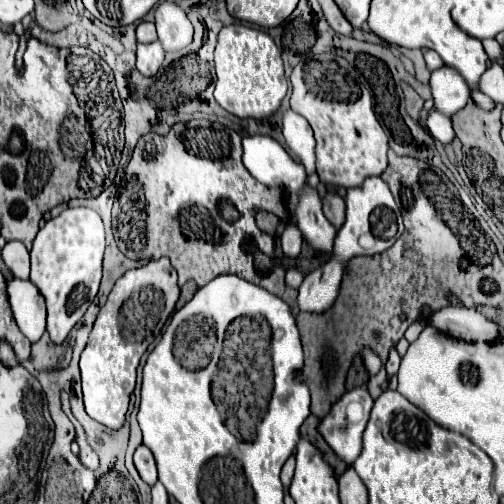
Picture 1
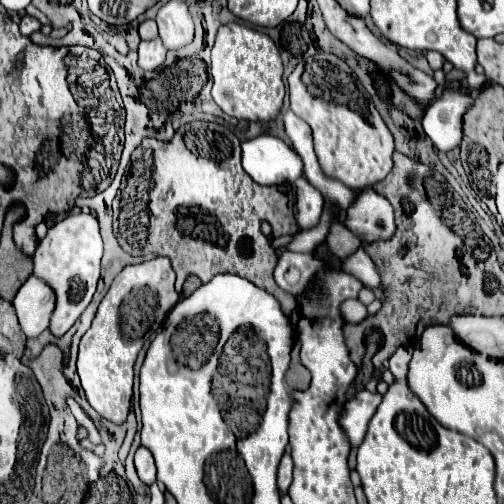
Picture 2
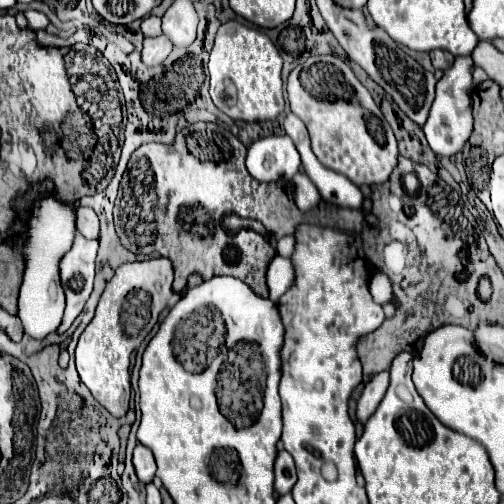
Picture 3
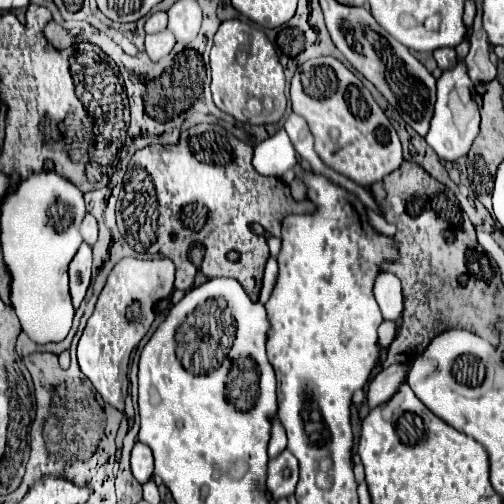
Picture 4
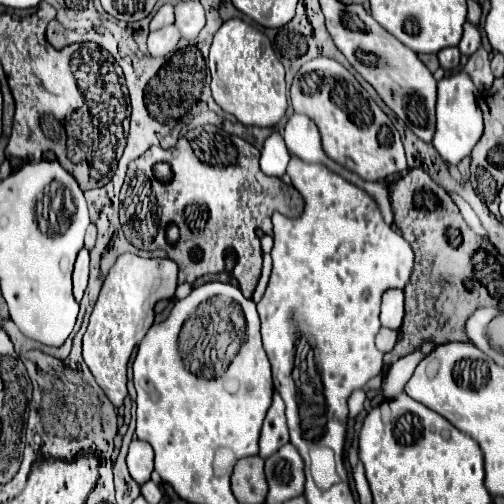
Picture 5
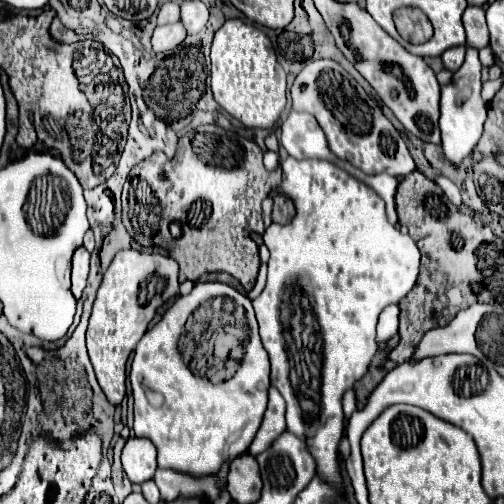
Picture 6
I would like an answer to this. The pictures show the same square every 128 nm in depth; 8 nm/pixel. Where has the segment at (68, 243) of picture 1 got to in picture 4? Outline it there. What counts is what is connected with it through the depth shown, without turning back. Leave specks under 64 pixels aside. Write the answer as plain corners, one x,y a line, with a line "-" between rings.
82,244
70,264
70,294
74,308
80,306
90,286
90,268
92,268
92,248
88,244

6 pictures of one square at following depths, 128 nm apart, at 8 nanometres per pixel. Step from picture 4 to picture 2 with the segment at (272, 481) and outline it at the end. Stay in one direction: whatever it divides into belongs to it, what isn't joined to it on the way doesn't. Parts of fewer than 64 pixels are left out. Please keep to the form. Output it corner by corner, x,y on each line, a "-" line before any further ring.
286,452
286,454
282,456
280,466
278,466
278,488
280,488
280,492
286,494
288,488
290,488
290,484
292,484
292,458
290,458
290,454

